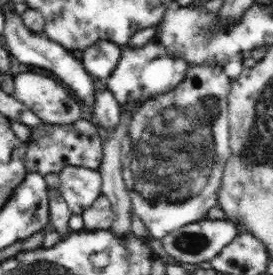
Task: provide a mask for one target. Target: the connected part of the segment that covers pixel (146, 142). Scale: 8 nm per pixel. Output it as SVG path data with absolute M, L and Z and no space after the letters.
M223 65L188 67L177 89L146 101L132 114L128 128L131 148L123 157L123 177L133 212L157 240L181 226L207 218L207 212L217 205L220 180L231 156L228 124L231 84Z

